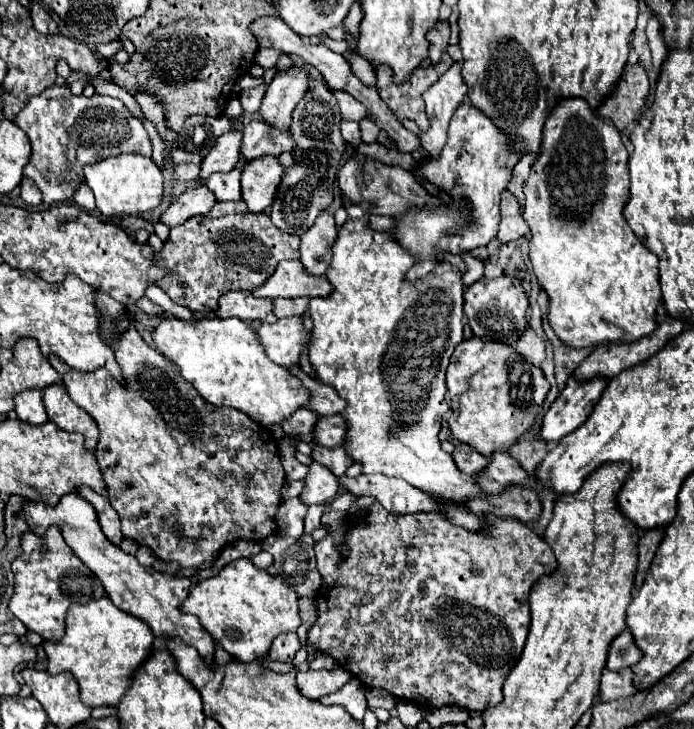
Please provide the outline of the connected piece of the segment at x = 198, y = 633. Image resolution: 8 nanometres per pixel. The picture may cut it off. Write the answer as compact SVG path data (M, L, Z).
M65 494L59 498L59 504L51 506L47 502L25 502L23 506L27 524L35 534L45 534L45 530L53 524L57 524L63 530L65 542L73 550L73 554L91 568L97 578L103 582L107 596L119 606L121 610L141 618L147 622L155 636L175 636L181 638L185 644L195 646L199 654L211 662L213 660L213 638L197 618L189 614L181 614L179 606L187 598L191 588L191 578L177 578L173 574L163 574L153 570L151 566L143 566L137 562L135 556L123 552L119 546L109 542L101 530L98 522L97 512L89 502L79 498L77 494Z

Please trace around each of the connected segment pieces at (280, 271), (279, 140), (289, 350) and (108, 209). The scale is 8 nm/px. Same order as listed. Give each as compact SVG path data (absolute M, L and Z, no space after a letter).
M283 260L273 276L259 288L253 288L253 296L263 298L297 298L297 296L329 296L333 286L327 282L325 276L311 276L305 274L299 260Z
M255 120L243 126L243 142L241 142L241 156L245 160L261 158L261 156L279 156L295 148L289 132L281 132L263 120Z
M297 316L283 318L273 324L261 324L257 328L257 338L265 346L269 358L285 368L299 364L301 348L309 344L309 332L303 330L303 324Z
M141 154L109 156L97 164L85 166L85 182L93 190L97 208L103 216L127 216L147 212L159 206L163 196L163 176L159 166Z

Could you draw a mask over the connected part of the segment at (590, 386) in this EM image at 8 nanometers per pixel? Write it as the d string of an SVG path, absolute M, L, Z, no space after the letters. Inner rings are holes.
M569 378L563 392L543 416L537 440L543 440L547 444L559 442L563 436L577 430L577 426L585 424L605 386L607 382L601 382L601 378L591 382L575 382Z

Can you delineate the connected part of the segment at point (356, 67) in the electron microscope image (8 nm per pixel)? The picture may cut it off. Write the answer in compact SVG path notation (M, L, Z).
M345 36L345 42L347 42L349 50L343 52L343 54L345 54L345 58L349 58L349 64L351 64L351 70L355 72L355 76L357 76L363 84L375 86L375 78L377 78L377 76L375 76L371 64L365 62L365 60L355 52L355 50L357 50L357 40L355 40L353 36Z

